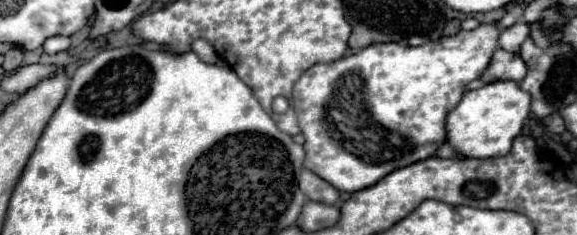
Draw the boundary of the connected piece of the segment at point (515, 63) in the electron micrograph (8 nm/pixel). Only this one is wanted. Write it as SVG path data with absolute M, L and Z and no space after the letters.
M496 49L494 57L480 77L484 83L494 83L494 81L522 81L526 75L526 65L518 53L508 53L504 49Z

